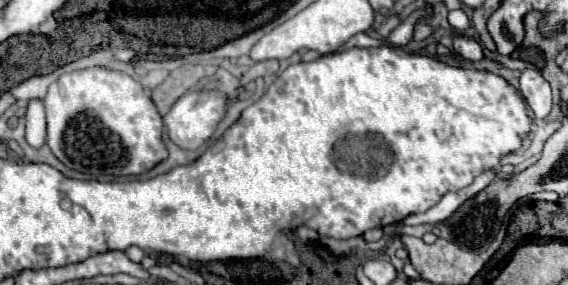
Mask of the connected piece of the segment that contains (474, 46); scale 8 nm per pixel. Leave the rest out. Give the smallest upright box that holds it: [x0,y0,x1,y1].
[453,36,483,60]

